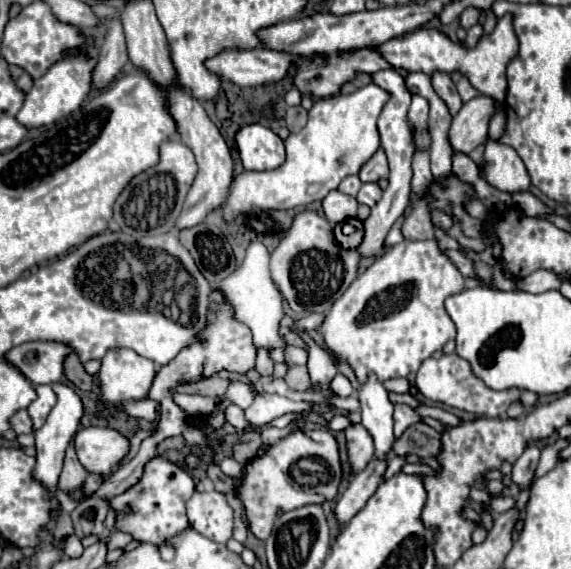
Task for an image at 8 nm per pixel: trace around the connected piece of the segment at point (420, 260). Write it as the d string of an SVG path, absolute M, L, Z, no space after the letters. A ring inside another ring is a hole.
M403 239L393 245L381 259L377 259L351 287L335 301L333 309L327 313L319 335L325 339L327 347L333 353L339 353L353 367L359 381L367 379L367 373L375 373L379 381L391 377L409 377L415 373L421 363L439 351L447 341L455 339L455 323L445 313L443 301L449 295L461 293L465 289L465 279L455 267L455 263L439 249L435 239L413 241Z

